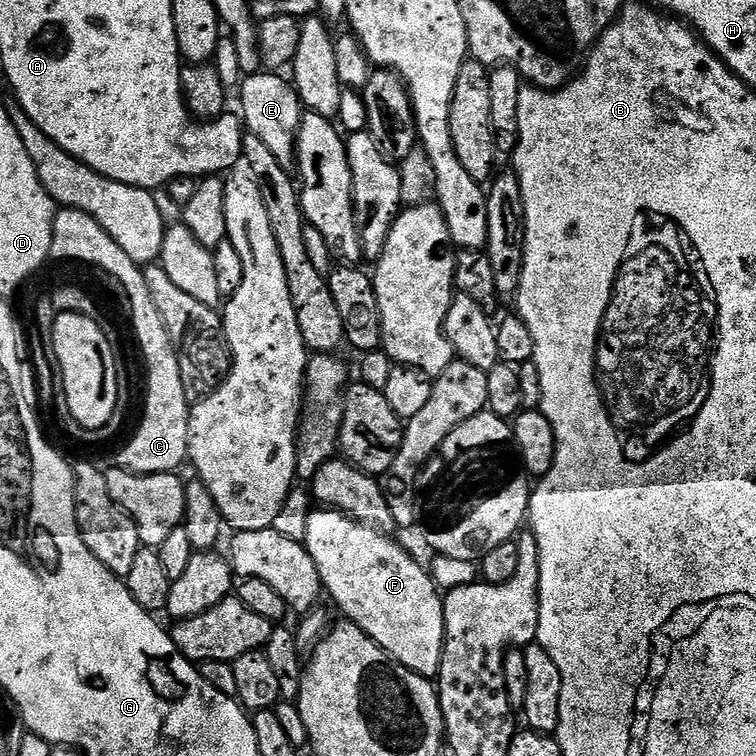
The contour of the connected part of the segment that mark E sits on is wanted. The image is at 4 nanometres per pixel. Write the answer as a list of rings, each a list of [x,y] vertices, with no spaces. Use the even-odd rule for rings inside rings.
[[[261,70],[245,75],[238,93],[240,92],[239,111],[242,113],[243,127],[249,133],[257,135],[278,162],[288,170],[296,163],[296,136],[300,133],[300,121],[304,119],[306,109],[300,103],[300,95],[296,93],[295,87],[285,80],[280,74]]]

